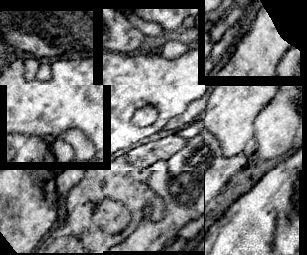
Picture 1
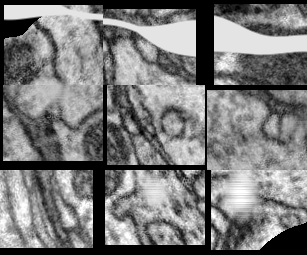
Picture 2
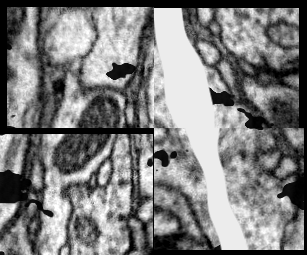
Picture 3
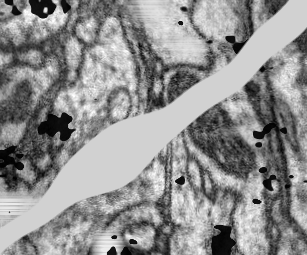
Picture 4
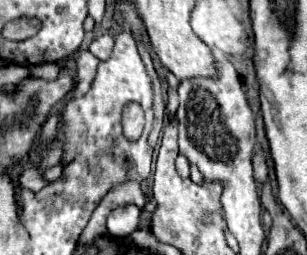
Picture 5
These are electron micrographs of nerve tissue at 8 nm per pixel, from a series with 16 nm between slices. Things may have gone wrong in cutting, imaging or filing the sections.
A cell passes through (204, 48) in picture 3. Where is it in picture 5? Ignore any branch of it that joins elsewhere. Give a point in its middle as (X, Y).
(101, 49)

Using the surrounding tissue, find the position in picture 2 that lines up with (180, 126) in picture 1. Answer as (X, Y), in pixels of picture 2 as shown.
(140, 124)

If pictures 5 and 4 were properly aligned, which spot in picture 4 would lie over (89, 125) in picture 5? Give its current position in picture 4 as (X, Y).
(77, 113)

